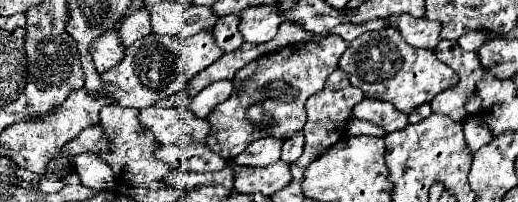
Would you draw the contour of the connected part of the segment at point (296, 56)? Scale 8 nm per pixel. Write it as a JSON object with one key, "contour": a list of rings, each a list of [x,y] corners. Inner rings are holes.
{"contour":[[[333,34],[319,42],[287,46],[243,66],[233,78],[233,94],[215,106],[215,110],[207,116],[211,130],[205,138],[205,146],[211,146],[211,150],[221,158],[231,160],[241,154],[253,140],[267,136],[281,140],[291,138],[291,134],[305,126],[305,100],[323,88],[327,74],[337,70],[337,62],[345,48],[347,42]],[[247,112],[255,112],[255,122],[247,118]]]}

